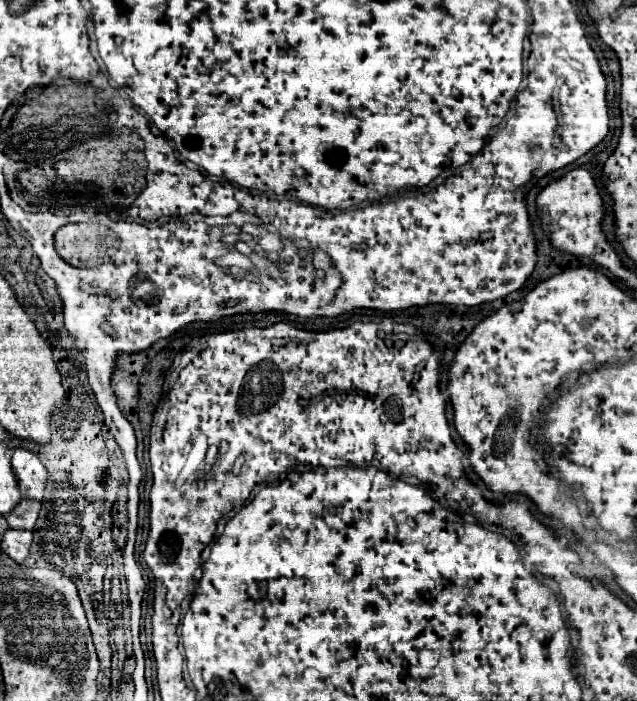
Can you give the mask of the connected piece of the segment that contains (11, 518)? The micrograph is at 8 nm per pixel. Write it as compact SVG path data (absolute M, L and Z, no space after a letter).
M21 500L17 504L17 508L7 516L9 528L33 532L37 516L39 516L39 508L41 508L41 504L37 500Z

